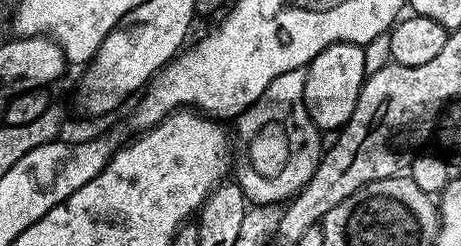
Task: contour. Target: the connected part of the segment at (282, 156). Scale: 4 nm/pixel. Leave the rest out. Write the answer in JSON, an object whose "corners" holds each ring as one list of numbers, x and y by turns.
{"corners":[[305,67,282,73,270,83,258,102,237,116,240,135,248,142,248,164,241,169,238,182,249,204,283,204,291,200,308,184,321,161,322,132,314,125,304,105,307,76]]}

